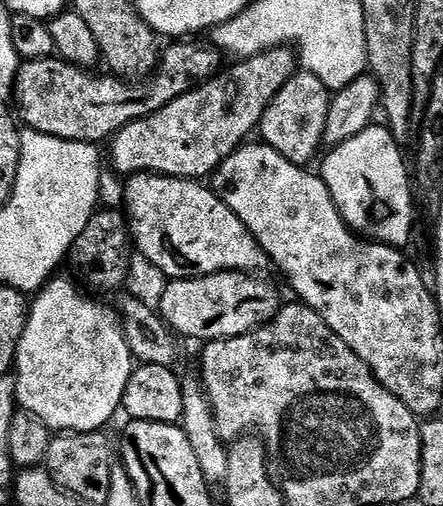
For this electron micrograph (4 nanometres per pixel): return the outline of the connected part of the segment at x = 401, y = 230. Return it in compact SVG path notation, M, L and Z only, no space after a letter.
M387 125L367 126L358 136L350 136L341 146L327 151L322 177L342 220L351 230L373 242L404 248L412 238L413 183L400 146Z

